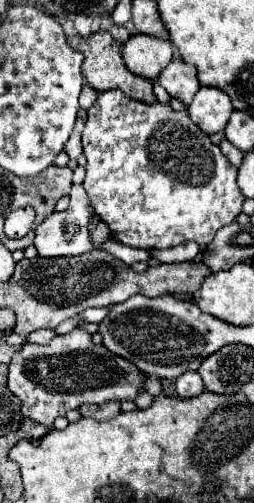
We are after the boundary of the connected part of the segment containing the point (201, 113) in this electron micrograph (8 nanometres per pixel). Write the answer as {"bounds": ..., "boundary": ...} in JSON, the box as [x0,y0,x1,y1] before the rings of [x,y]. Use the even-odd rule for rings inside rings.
{"bounds":[188,87,234,135],"boundary":[[[200,87],[194,101],[188,107],[192,121],[208,135],[216,131],[224,131],[230,113],[234,111],[230,97],[222,93],[222,89],[214,87]]]}

